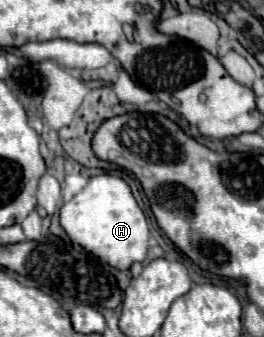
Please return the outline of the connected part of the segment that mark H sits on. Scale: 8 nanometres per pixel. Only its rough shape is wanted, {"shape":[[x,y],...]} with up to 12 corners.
{"shape":[[90,178],[60,208],[72,242],[118,270],[144,262],[130,186]]}

